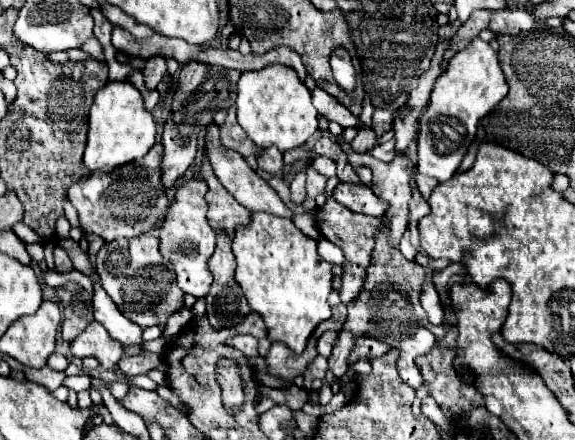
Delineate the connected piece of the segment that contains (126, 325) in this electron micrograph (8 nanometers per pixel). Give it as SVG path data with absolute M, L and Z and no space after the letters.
M94 284L92 306L94 306L94 318L110 332L114 340L124 344L124 354L126 356L138 354L142 344L142 328L120 314L120 310L110 300L110 296L106 296L106 290L100 284Z

